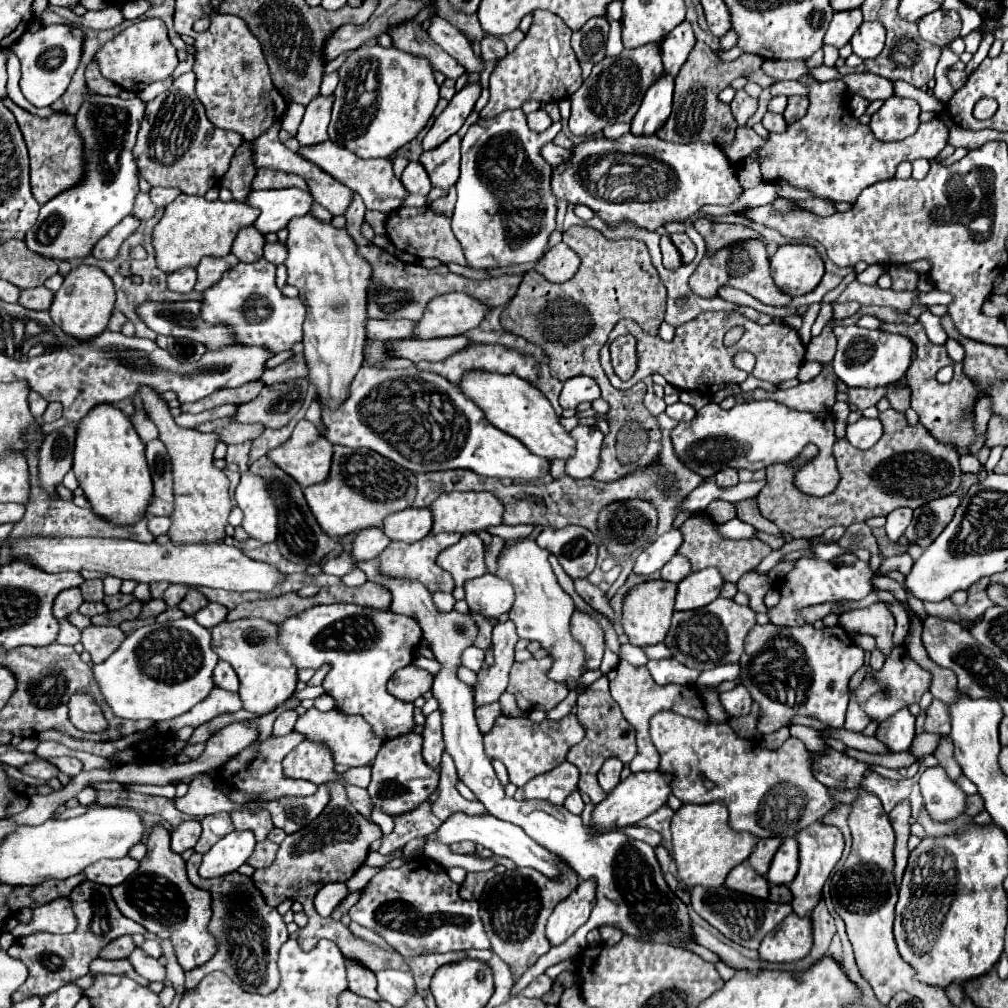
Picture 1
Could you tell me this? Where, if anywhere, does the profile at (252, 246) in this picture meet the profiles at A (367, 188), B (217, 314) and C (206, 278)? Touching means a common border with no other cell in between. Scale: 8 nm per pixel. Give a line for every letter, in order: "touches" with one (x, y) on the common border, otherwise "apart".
A: apart
B: touches (251, 262)
C: touches (235, 256)

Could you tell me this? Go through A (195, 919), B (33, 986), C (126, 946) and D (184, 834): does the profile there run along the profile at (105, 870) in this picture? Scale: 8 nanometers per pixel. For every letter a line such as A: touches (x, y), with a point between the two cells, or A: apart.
A: touches (127, 878)
B: touches (98, 882)
C: apart
D: apart

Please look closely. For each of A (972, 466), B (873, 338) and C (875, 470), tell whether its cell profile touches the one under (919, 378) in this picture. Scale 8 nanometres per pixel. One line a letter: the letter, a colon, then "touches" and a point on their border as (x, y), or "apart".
A: touches (969, 453)
B: touches (897, 333)
C: touches (938, 439)

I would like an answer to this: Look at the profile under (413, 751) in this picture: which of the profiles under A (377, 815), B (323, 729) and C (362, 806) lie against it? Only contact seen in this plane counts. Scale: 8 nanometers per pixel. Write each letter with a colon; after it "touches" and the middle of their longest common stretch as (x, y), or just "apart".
A: touches (384, 811)
B: touches (377, 752)
C: touches (369, 798)

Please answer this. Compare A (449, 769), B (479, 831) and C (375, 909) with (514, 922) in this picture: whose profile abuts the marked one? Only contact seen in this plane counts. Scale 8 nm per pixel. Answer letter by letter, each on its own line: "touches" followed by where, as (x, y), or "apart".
A: apart
B: touches (542, 872)
C: touches (483, 924)

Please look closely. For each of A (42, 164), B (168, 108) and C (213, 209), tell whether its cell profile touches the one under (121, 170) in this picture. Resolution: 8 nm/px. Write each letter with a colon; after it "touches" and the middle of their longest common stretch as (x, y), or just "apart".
A: touches (81, 163)
B: touches (136, 139)
C: apart

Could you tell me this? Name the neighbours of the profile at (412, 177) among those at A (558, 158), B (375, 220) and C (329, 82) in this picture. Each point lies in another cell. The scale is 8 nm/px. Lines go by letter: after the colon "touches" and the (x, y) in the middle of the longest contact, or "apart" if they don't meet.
A: apart
B: apart
C: apart

